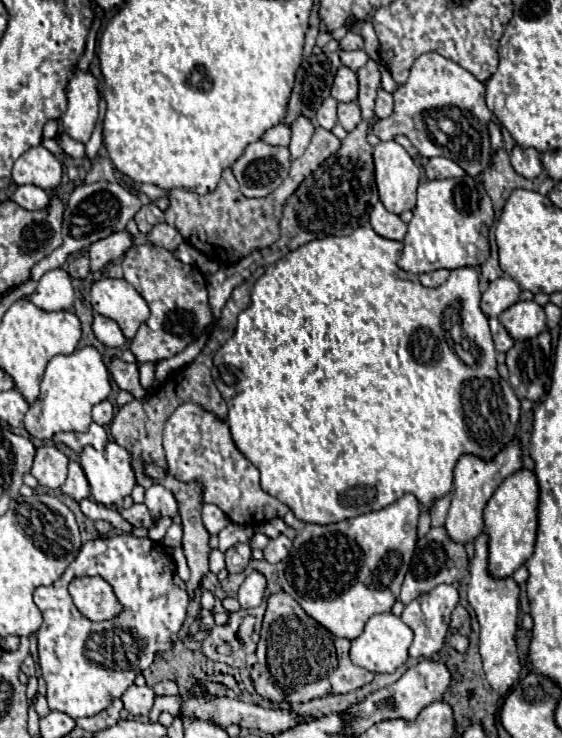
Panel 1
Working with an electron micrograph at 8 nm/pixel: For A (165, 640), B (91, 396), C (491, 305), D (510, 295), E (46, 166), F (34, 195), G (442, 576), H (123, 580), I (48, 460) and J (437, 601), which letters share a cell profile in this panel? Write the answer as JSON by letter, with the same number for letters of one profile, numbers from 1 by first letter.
{"A":1,"B":2,"C":3,"D":3,"E":4,"F":5,"G":6,"H":1,"I":7,"J":8}

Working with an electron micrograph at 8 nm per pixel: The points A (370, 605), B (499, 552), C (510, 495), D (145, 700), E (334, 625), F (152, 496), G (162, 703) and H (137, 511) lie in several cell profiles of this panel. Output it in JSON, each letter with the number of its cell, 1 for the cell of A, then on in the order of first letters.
{"A":1,"B":2,"C":2,"D":3,"E":1,"F":4,"G":5,"H":6}

